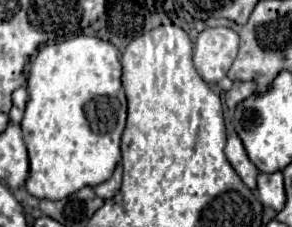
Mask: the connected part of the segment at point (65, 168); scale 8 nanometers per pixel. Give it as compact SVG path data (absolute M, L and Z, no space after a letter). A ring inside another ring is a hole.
M79 34L45 44L37 53L29 71L29 101L21 121L23 141L29 151L29 175L25 181L25 189L37 199L59 201L83 187L95 187L111 177L115 165L121 159L119 143L125 127L127 101L121 87L119 51L113 43L101 41L99 37Z

